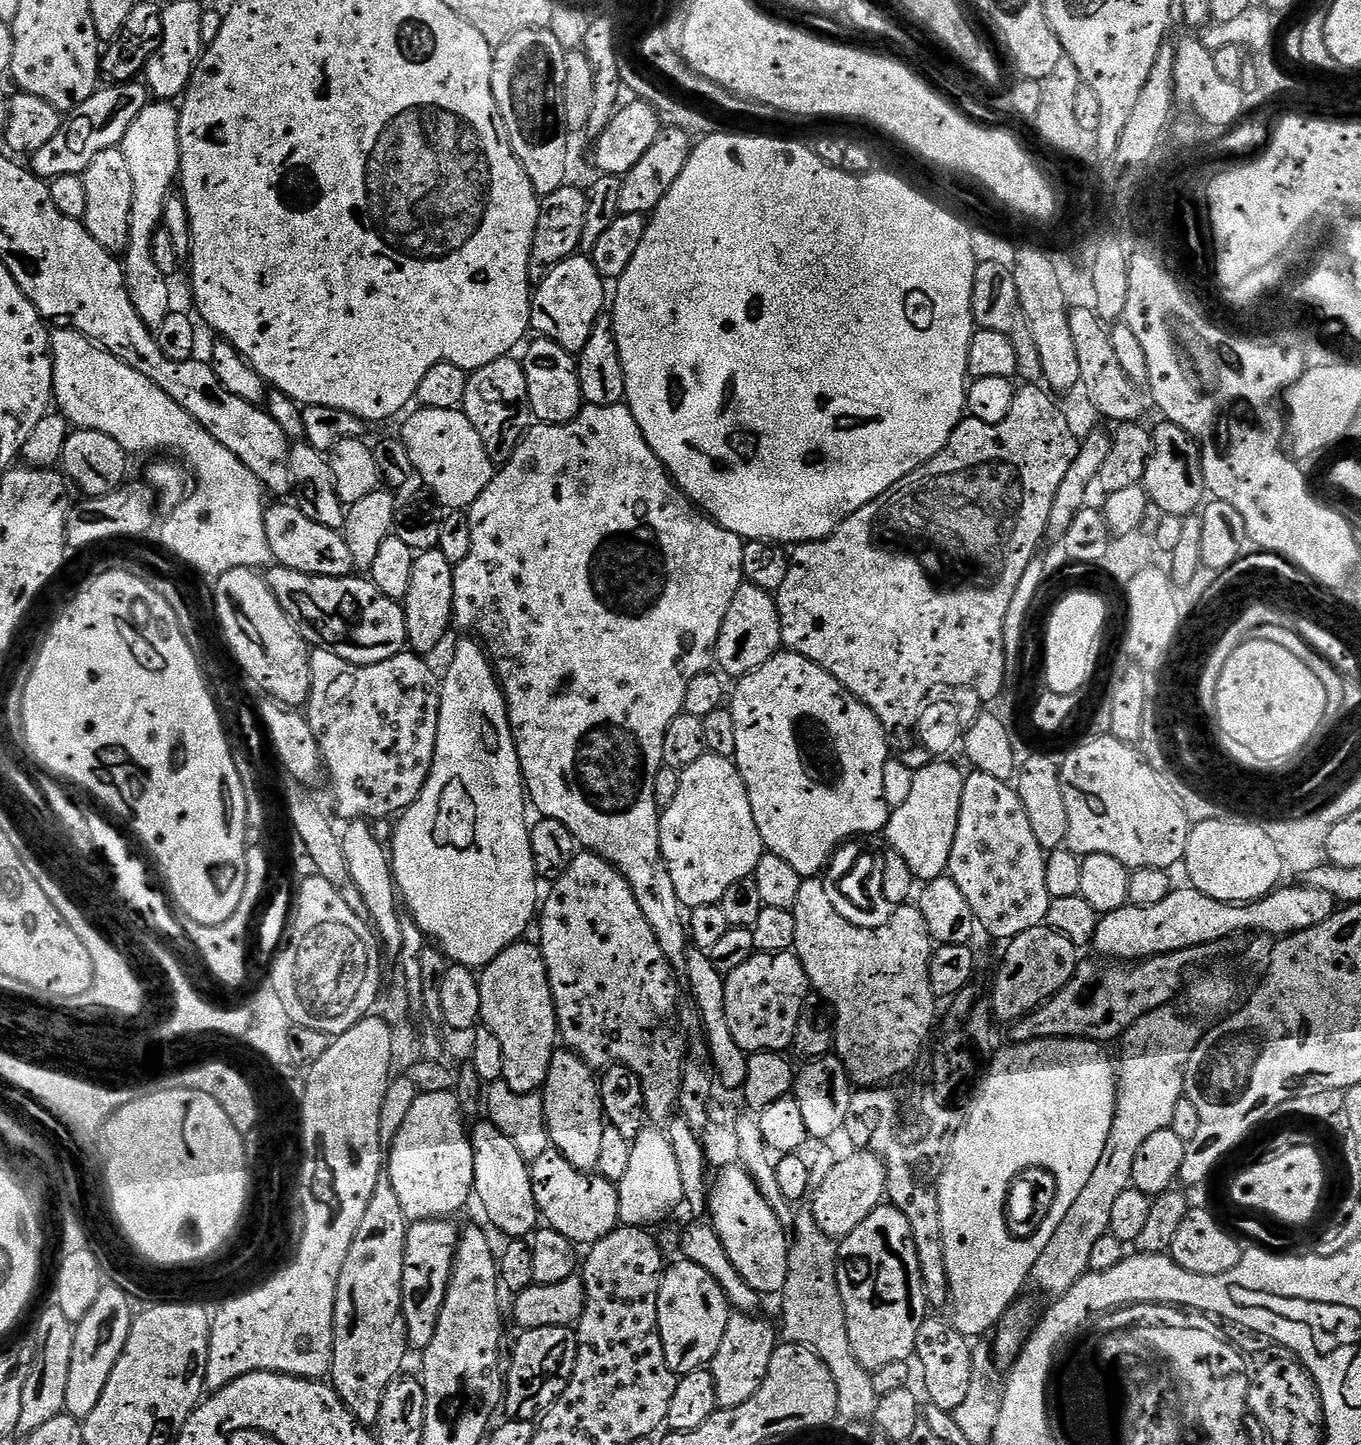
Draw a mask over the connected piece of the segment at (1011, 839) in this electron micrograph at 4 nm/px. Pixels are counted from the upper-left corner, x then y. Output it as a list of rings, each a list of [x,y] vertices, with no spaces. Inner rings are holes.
[[[969,771],[964,777],[958,830],[954,834],[946,874],[957,884],[958,890],[962,890],[966,902],[970,902],[977,925],[1001,942],[1010,941],[1018,934],[1026,934],[1026,930],[1041,927],[1047,921],[1053,902],[1047,892],[1046,868],[1046,850],[1038,846],[1038,838],[1034,838],[1026,806],[1022,806],[1022,798],[1015,787],[1009,781],[999,780],[985,772]]]

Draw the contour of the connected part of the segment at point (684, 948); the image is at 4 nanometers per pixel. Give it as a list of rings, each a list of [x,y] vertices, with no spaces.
[[[627,403],[615,404],[614,406],[584,404],[580,413],[568,424],[533,423],[532,427],[525,432],[524,437],[520,439],[520,445],[514,450],[514,454],[493,475],[490,486],[486,486],[486,490],[482,490],[482,494],[478,494],[478,498],[472,503],[471,508],[467,509],[466,515],[470,522],[470,538],[472,541],[470,542],[470,554],[466,554],[466,558],[462,558],[462,562],[455,565],[454,568],[454,610],[452,611],[452,619],[455,627],[457,629],[460,627],[464,634],[472,634],[472,631],[477,632],[475,635],[478,637],[479,643],[486,649],[496,673],[496,678],[504,689],[504,699],[508,701],[508,721],[512,727],[512,737],[516,743],[516,753],[520,759],[520,773],[524,776],[527,799],[530,801],[531,807],[533,804],[540,811],[539,815],[543,819],[562,822],[562,826],[566,826],[566,830],[570,830],[570,834],[574,834],[576,843],[581,849],[590,851],[595,856],[600,856],[606,862],[610,862],[616,867],[618,874],[622,874],[622,878],[626,878],[630,890],[634,890],[634,898],[638,898],[638,907],[642,910],[642,915],[645,916],[646,922],[650,922],[650,930],[654,930],[654,938],[658,938],[658,946],[662,946],[662,954],[666,954],[666,958],[672,964],[672,971],[677,974],[683,973],[686,966],[686,958],[690,951],[688,921],[684,904],[678,898],[678,894],[674,894],[674,881],[670,878],[663,860],[660,859],[660,814],[662,810],[654,802],[654,782],[658,778],[661,768],[664,767],[662,742],[666,742],[666,730],[670,726],[670,722],[674,722],[674,718],[684,711],[686,686],[690,686],[690,682],[694,682],[694,678],[698,678],[713,667],[718,634],[722,630],[722,618],[726,618],[726,610],[730,610],[730,602],[734,602],[734,594],[738,594],[741,584],[745,583],[744,571],[742,570],[742,554],[744,553],[745,541],[741,540],[738,534],[726,530],[715,520],[705,516],[676,487],[675,480],[664,469],[664,463],[657,458],[654,450],[650,450],[650,446],[638,426],[634,414],[628,409]]]

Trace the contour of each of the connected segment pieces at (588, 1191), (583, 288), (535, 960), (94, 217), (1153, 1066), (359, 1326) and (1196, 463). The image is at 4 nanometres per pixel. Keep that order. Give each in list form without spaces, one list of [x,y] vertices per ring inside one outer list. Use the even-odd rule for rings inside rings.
[[[549,1146],[537,1160],[531,1161],[534,1202],[543,1223],[558,1230],[577,1246],[597,1244],[620,1224],[617,1185],[592,1172],[579,1172],[561,1152]]]
[[[587,255],[566,257],[546,274],[543,281],[535,285],[532,293],[531,331],[537,337],[553,340],[568,352],[579,354],[590,339],[590,330],[594,330],[598,318],[605,315],[604,287],[604,277],[598,274]]]
[[[517,942],[502,950],[479,973],[482,990],[480,1018],[502,1042],[503,1083],[515,1092],[540,1092],[544,1087],[553,1052],[558,1048],[556,1007],[550,990],[546,962],[535,943]]]
[[[120,147],[102,150],[102,154],[98,154],[94,162],[90,162],[82,175],[86,186],[86,214],[82,223],[86,230],[90,230],[90,234],[94,234],[94,242],[101,244],[106,251],[113,254],[126,253],[130,242],[130,214],[134,202],[134,178],[130,178],[130,165],[126,163],[126,154],[122,154]]]
[[[1169,1006],[1146,1014],[1138,1022],[1134,1022],[1132,1029],[1125,1032],[1122,1037],[1122,1043],[1119,1045],[1120,1060],[1118,1056],[1114,1126],[1110,1126],[1110,1138],[1106,1138],[1106,1150],[1102,1150],[1102,1159],[1098,1161],[1094,1174],[1090,1174],[1090,1182],[1086,1182],[1082,1194],[1078,1194],[1078,1202],[1070,1204],[1070,1214],[1062,1218],[1062,1226],[1058,1226],[1054,1238],[1050,1238],[1050,1246],[1042,1250],[1030,1277],[1033,1285],[1036,1283],[1038,1287],[1052,1292],[1053,1297],[1061,1296],[1066,1290],[1070,1290],[1070,1286],[1079,1284],[1084,1273],[1089,1271],[1090,1253],[1094,1251],[1098,1238],[1109,1235],[1110,1213],[1114,1201],[1118,1199],[1118,1194],[1122,1194],[1122,1190],[1131,1185],[1134,1158],[1142,1147],[1142,1142],[1146,1142],[1150,1134],[1158,1134],[1158,1130],[1172,1126],[1174,1106],[1184,1096],[1184,1073],[1180,1069],[1183,1069],[1202,1035],[1202,1028],[1183,1020],[1174,1009],[1175,1007]]]
[[[381,1174],[358,1234],[350,1242],[350,1254],[342,1262],[342,1274],[338,1274],[332,1327],[330,1383],[357,1424],[365,1426],[375,1425],[386,1386],[405,1371],[404,1359],[410,1355],[402,1310],[402,1262],[409,1227],[390,1178]]]
[[[1160,422],[1157,428],[1151,429],[1151,433],[1152,453],[1150,462],[1146,462],[1146,474],[1142,481],[1151,507],[1166,515],[1193,515],[1206,500],[1200,445],[1190,434],[1186,434],[1186,430],[1167,422]]]

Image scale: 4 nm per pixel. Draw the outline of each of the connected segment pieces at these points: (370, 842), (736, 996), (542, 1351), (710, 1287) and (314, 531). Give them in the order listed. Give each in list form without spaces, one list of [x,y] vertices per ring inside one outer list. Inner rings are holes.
[[[365,820],[349,821],[345,825],[345,828],[345,832],[342,832],[340,837],[346,859],[346,870],[350,870],[350,878],[354,882],[354,886],[358,886],[358,894],[362,894],[362,902],[366,902],[366,910],[368,911],[367,919],[370,921],[371,927],[374,929],[375,935],[382,945],[383,951],[387,955],[389,952],[392,958],[399,957],[402,950],[402,922],[400,920],[402,917],[402,908],[398,903],[396,879],[392,877],[392,861],[389,849],[374,838],[371,825]]]
[[[795,951],[766,954],[757,952],[750,962],[738,966],[725,979],[726,986],[726,1022],[730,1022],[730,1034],[734,1034],[734,1042],[742,1046],[749,1054],[754,1052],[779,1052],[792,1048],[792,1039],[798,1026],[798,1018],[804,1009],[804,1001],[809,999],[810,985],[808,975]]]
[[[571,1327],[559,1328],[530,1328],[519,1333],[516,1345],[512,1348],[512,1361],[506,1364],[506,1383],[504,1385],[504,1398],[502,1401],[503,1415],[509,1420],[535,1421],[544,1409],[551,1406],[566,1390],[574,1374],[576,1361],[576,1334]]]
[[[680,1258],[676,1265],[665,1271],[658,1290],[658,1330],[662,1338],[662,1350],[666,1354],[666,1366],[676,1373],[677,1377],[690,1374],[694,1370],[711,1365],[718,1346],[722,1346],[722,1334],[726,1334],[726,1322],[730,1315],[728,1295],[718,1286],[718,1282],[702,1266]]]
[[[272,502],[264,509],[266,538],[270,542],[272,560],[281,568],[298,570],[307,576],[351,576],[354,565],[350,546],[343,535],[330,526],[322,526],[310,518],[295,503]],[[276,503],[276,504],[272,504]]]

